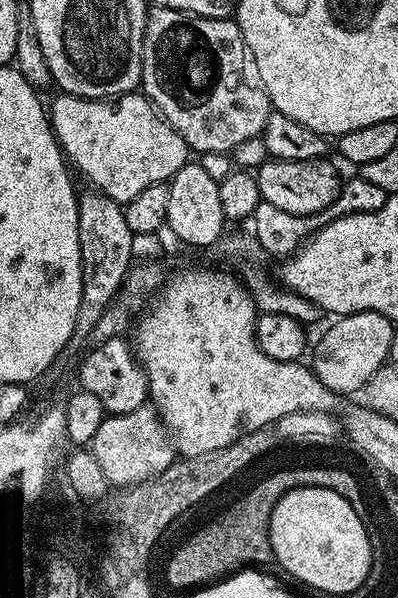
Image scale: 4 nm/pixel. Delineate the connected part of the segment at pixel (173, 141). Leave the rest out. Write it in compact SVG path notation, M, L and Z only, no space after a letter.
M67 93L57 94L57 99L53 101L52 107L50 103L50 122L52 131L56 135L56 139L60 143L60 150L64 152L64 158L73 168L76 167L89 179L91 186L99 191L102 195L110 196L113 201L121 205L127 205L130 201L134 201L136 197L144 189L150 189L155 183L168 183L174 173L178 173L178 169L182 169L185 163L190 159L190 148L188 142L170 126L164 119L163 115L152 106L152 100L143 93L125 93L119 97L108 99L84 99L80 95L69 95Z

